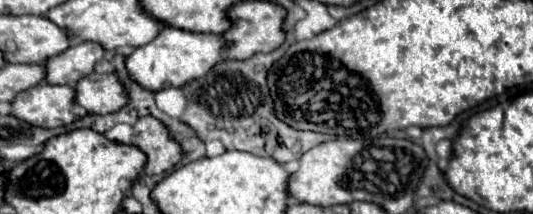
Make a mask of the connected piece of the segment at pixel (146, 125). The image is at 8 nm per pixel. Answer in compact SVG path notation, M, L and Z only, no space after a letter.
M141 117L133 125L133 139L131 145L139 147L147 155L147 163L143 173L145 175L159 175L175 167L181 159L181 147L169 137L167 127L157 121L155 117Z

